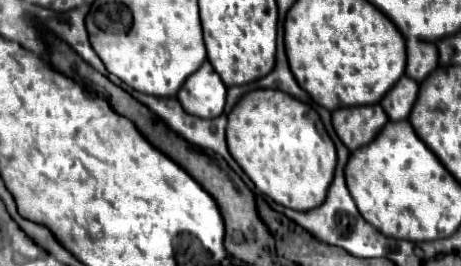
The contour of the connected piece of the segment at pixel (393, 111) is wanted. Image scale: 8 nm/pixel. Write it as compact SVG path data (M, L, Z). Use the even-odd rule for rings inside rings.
M403 75L397 85L381 99L381 107L385 109L391 121L401 121L409 117L409 111L413 109L413 103L417 99L417 87L417 81Z

